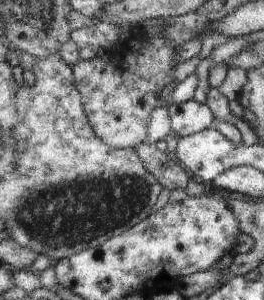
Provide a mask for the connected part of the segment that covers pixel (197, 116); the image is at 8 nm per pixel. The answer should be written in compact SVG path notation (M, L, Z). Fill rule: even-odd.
M193 100L172 103L166 109L169 126L178 137L186 137L210 127L213 115L206 104Z

